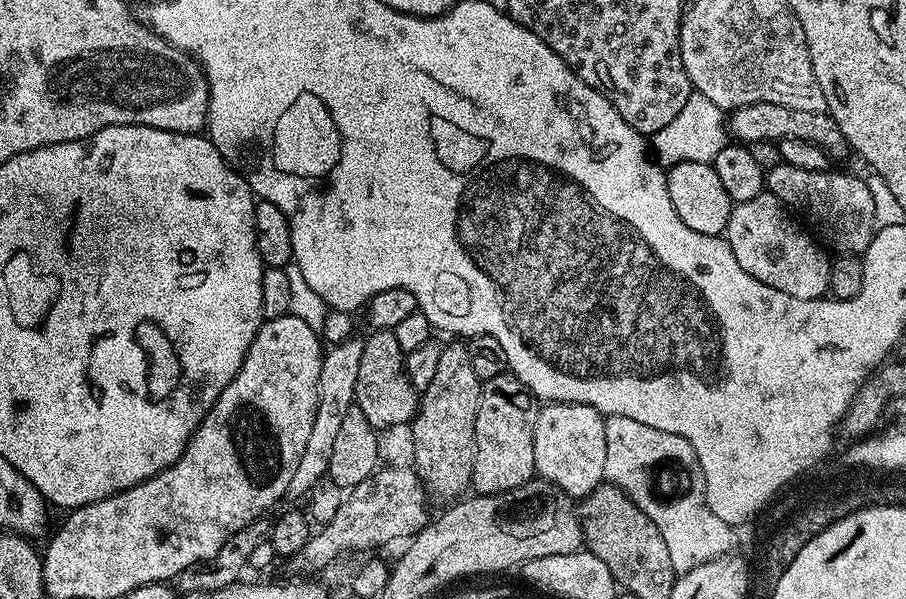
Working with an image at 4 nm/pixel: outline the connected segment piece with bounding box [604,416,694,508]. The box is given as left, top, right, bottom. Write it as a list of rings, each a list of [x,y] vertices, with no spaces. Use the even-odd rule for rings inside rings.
[[[609,416],[604,421],[606,426],[606,470],[607,483],[621,488],[639,508],[642,506],[642,490],[646,490],[646,478],[650,480],[654,462],[660,456],[678,456],[690,458],[694,455],[694,446],[678,434],[666,434],[666,430],[654,430],[654,426],[642,426],[634,418]]]

